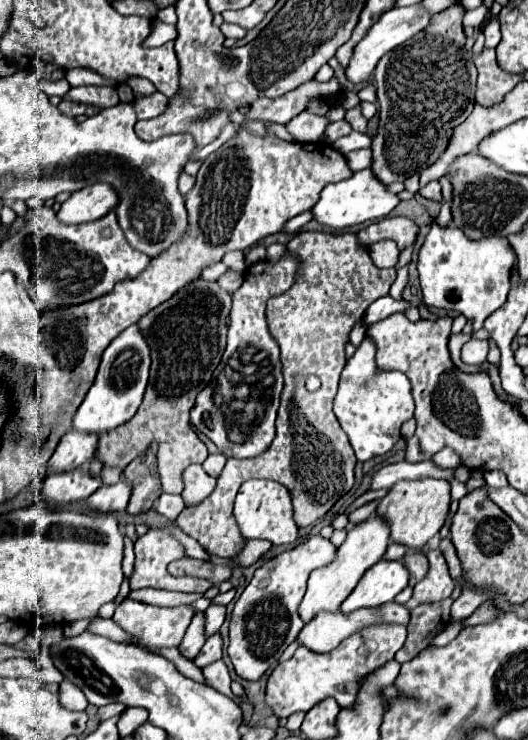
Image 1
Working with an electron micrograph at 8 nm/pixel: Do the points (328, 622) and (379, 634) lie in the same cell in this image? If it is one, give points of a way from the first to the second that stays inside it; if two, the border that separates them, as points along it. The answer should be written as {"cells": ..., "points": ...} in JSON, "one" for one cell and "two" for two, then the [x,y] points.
{"cells":"two","points":[[328,651],[339,645],[343,639],[373,625],[399,624],[406,626]]}

